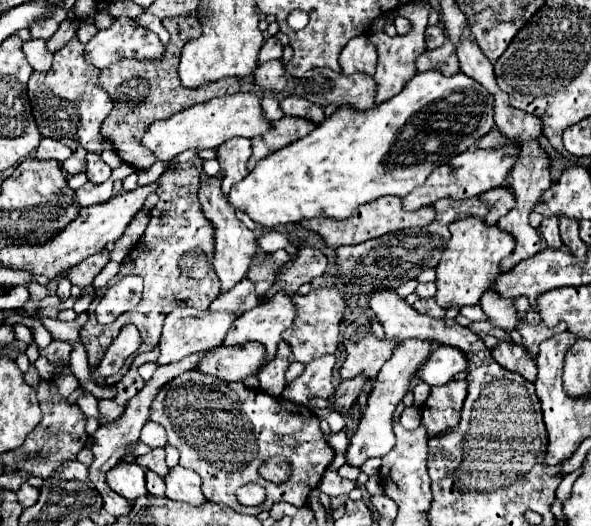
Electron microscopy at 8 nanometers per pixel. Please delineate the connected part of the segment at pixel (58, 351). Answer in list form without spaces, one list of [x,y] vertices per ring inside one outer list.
[[[54,340],[48,348],[44,348],[44,350],[40,350],[40,354],[42,356],[46,356],[52,364],[68,364],[68,358],[70,358],[70,350],[72,350],[72,346],[70,344],[66,344],[66,342],[58,342],[58,340]]]

